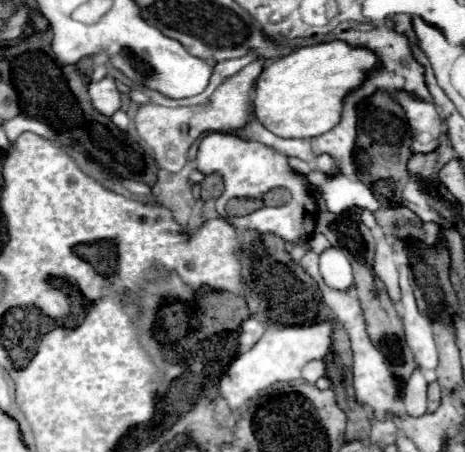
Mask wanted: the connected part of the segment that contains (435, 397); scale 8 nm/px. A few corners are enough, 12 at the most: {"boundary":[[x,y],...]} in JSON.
{"boundary":[[437,382],[429,384],[427,412],[435,412],[441,404],[441,388]]}

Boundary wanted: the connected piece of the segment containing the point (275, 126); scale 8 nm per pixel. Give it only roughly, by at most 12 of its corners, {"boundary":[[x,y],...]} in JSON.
{"boundary":[[343,40],[297,48],[257,80],[277,136],[333,130],[377,64]]}

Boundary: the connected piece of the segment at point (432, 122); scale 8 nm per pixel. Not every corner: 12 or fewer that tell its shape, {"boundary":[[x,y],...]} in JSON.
{"boundary":[[407,94],[397,102],[413,128],[413,152],[435,150],[443,126],[433,104]]}

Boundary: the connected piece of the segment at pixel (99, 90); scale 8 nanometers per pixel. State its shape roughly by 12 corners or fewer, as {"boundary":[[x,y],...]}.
{"boundary":[[113,78],[91,82],[93,106],[105,116],[121,108]]}

